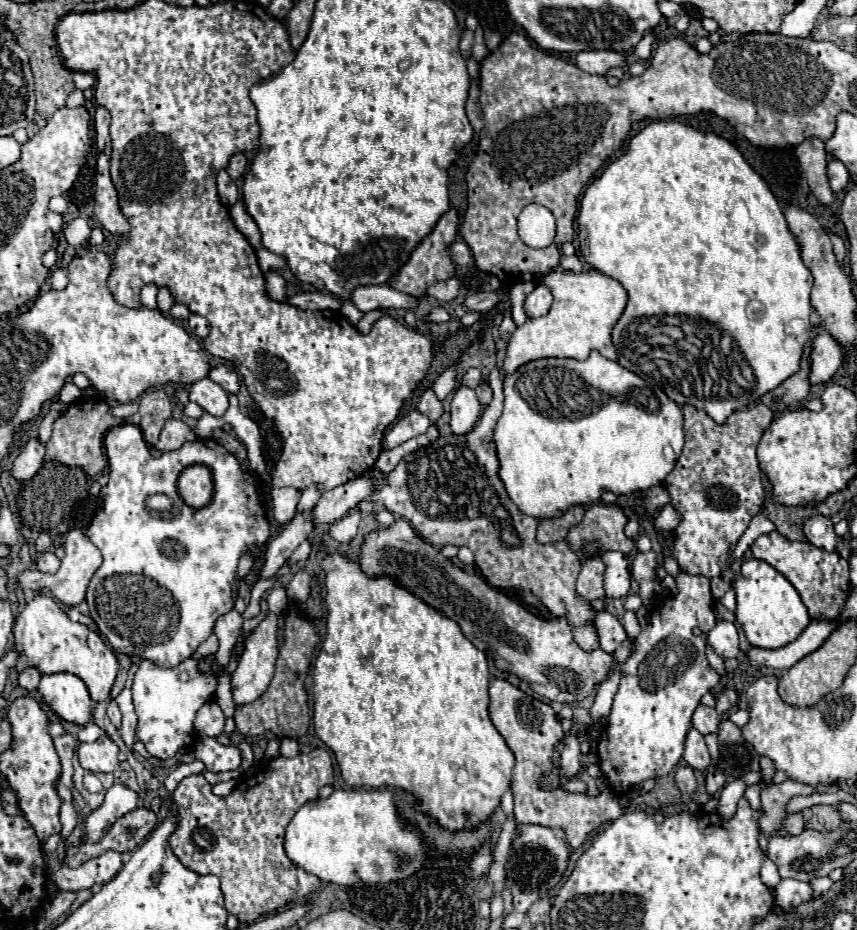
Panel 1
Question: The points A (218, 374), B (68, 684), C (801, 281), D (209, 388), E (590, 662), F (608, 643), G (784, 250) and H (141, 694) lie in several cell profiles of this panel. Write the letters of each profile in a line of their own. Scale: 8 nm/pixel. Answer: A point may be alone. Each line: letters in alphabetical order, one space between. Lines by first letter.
A
B
C G
D
E
F
H

